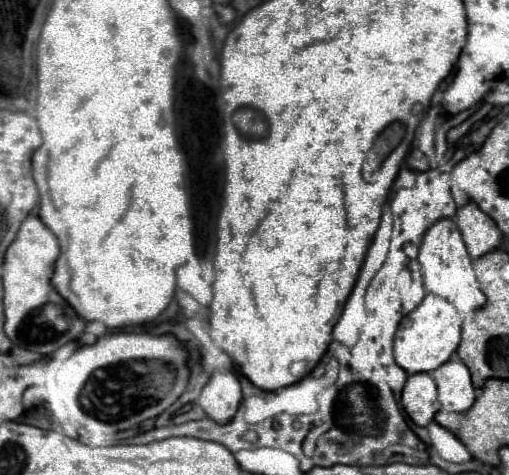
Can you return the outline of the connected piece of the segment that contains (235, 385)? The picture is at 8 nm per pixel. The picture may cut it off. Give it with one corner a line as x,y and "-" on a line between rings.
216,372
212,374
210,382
204,386
198,404
206,412
208,418
212,418
216,424
230,422
242,402
242,388
240,380
232,372

